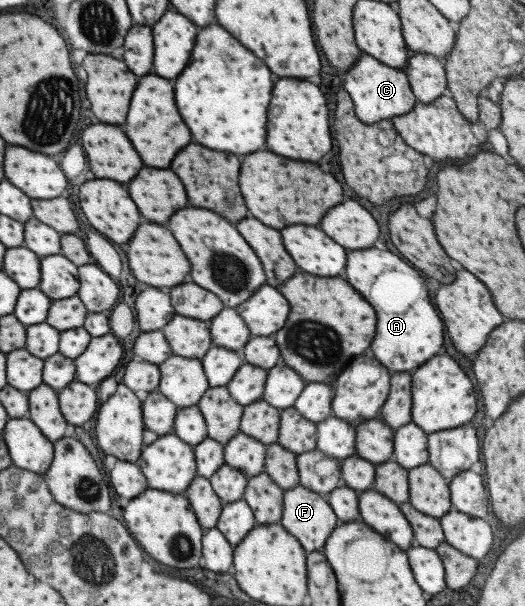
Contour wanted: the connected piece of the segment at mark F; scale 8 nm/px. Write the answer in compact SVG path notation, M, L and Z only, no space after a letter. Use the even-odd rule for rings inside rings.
M299 484L283 491L279 523L306 552L320 550L338 520L327 499Z

